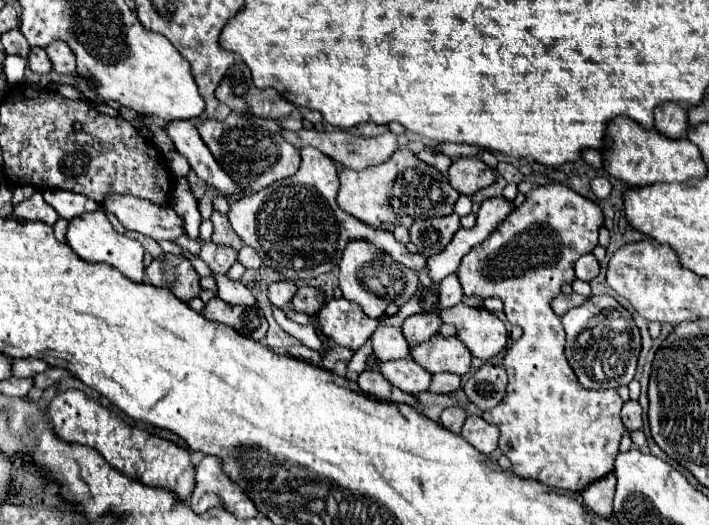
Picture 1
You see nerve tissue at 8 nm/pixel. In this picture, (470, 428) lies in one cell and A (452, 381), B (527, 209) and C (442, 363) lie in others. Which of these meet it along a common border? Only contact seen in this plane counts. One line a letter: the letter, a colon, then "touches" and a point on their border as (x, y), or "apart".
A: apart
B: touches (493, 424)
C: apart

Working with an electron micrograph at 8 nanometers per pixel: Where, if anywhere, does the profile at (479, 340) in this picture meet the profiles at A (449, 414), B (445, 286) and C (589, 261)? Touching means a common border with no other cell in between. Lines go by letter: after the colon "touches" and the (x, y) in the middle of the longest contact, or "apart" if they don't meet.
A: apart
B: touches (450, 306)
C: apart

